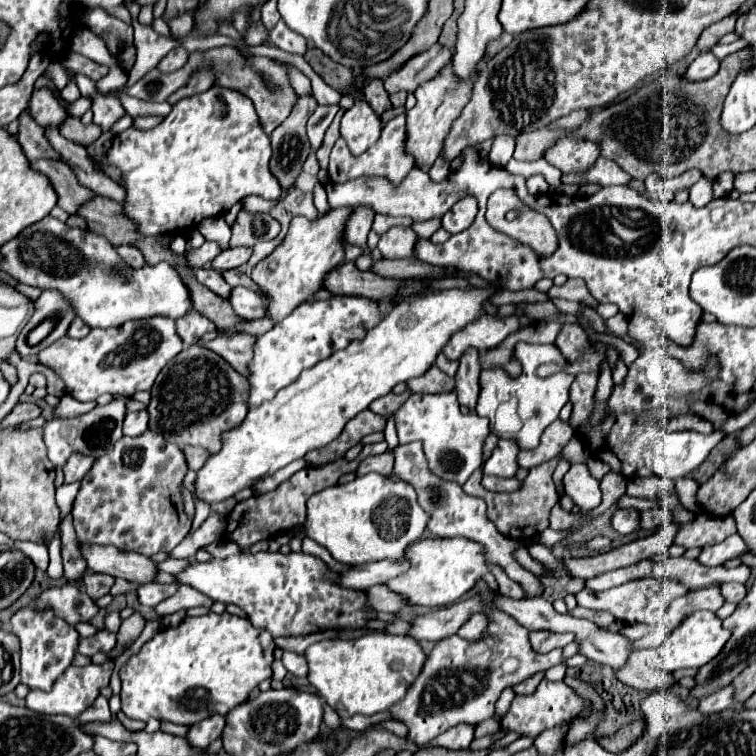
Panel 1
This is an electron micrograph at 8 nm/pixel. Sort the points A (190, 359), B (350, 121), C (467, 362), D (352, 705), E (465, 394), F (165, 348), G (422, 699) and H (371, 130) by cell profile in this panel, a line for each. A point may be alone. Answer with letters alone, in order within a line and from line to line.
A
B H
C E
D
F
G

